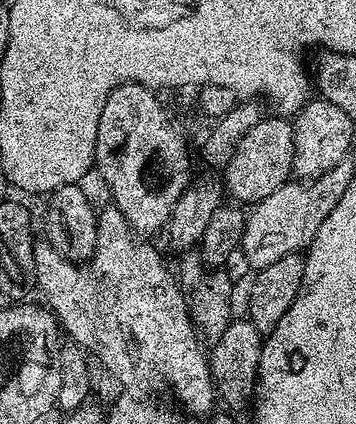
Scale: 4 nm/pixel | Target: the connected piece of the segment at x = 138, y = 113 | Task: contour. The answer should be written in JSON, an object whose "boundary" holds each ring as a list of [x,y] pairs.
{"boundary":[[[136,82],[121,84],[105,100],[105,108],[101,108],[101,120],[97,124],[94,164],[103,162],[103,170],[107,170],[111,186],[115,186],[115,198],[119,198],[119,206],[127,210],[129,221],[134,223],[136,235],[151,236],[147,234],[155,234],[162,226],[164,229],[170,223],[175,205],[193,181],[187,147],[189,142],[179,139],[171,122],[164,117],[163,110],[156,106],[147,90]]]}

